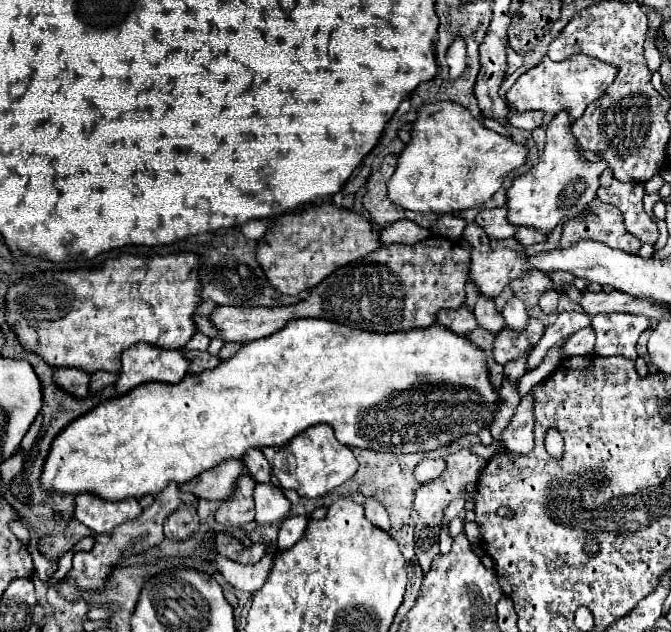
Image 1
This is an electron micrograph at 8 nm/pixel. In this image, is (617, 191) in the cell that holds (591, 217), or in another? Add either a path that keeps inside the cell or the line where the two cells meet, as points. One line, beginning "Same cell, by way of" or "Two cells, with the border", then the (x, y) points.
Two cells, with the border (597, 198), (603, 201), (603, 203), (616, 207), (616, 210), (620, 211), (620, 214), (623, 216), (625, 229), (631, 235), (634, 235), (642, 245)

